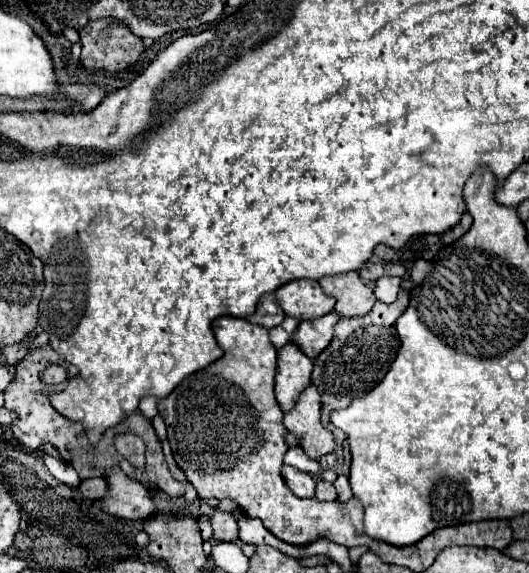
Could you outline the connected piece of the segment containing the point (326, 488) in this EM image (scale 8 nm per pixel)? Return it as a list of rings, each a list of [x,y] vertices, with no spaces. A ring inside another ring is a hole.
[[[319,479],[317,481],[317,489],[315,489],[315,499],[319,499],[319,501],[335,501],[337,499],[337,491],[335,491],[335,487],[331,483]]]

